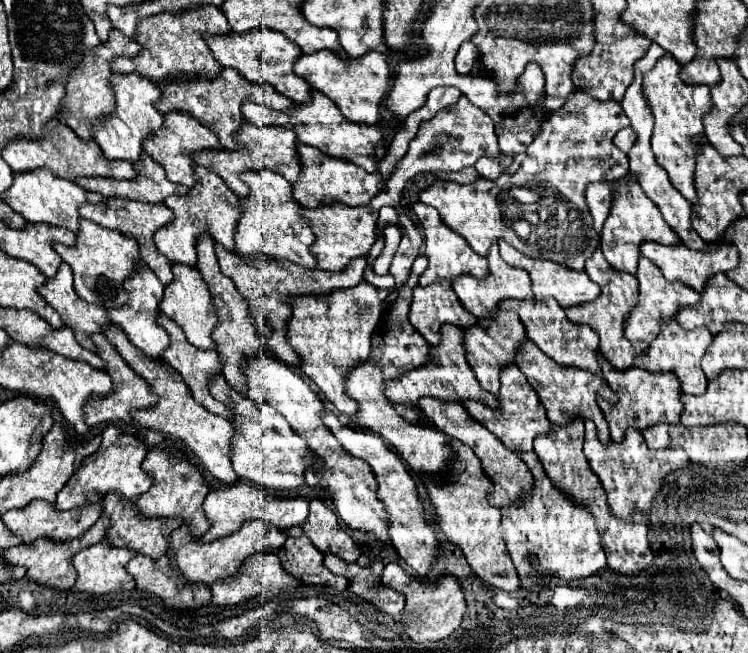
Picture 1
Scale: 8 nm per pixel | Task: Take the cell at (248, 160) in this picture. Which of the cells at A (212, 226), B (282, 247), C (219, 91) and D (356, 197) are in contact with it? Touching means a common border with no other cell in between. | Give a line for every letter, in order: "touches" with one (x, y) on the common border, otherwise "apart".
A: touches (220, 178)
B: touches (257, 170)
C: touches (237, 140)
D: touches (299, 163)

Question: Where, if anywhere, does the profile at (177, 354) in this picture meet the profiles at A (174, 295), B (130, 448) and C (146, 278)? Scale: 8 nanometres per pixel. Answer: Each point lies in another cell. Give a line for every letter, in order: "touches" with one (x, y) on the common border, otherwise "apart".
A: touches (185, 334)
B: apart
C: touches (166, 332)

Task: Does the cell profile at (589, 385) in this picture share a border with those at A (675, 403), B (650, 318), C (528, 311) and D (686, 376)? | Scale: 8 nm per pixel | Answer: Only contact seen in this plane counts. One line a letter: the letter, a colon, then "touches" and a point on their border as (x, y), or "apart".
A: touches (607, 401)
B: apart
C: touches (563, 364)
D: apart

